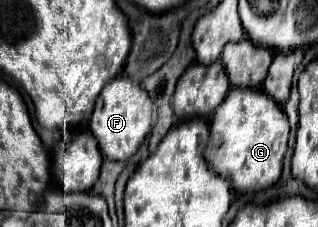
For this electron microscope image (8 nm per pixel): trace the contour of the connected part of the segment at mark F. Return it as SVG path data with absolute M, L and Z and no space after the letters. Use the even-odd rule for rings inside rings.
M118 74L104 90L100 92L100 98L96 100L94 114L90 120L90 130L96 134L100 152L110 160L128 160L144 142L154 122L154 104L152 98L148 98L148 92L126 74Z

